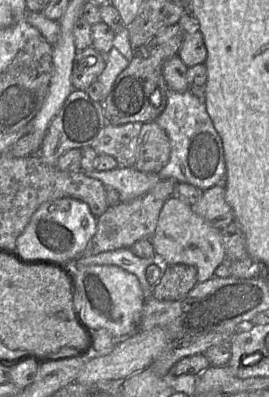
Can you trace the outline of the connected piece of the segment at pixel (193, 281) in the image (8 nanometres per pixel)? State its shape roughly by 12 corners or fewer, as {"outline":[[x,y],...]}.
{"outline":[[164,265],[151,295],[184,298],[197,283],[195,266]]}

